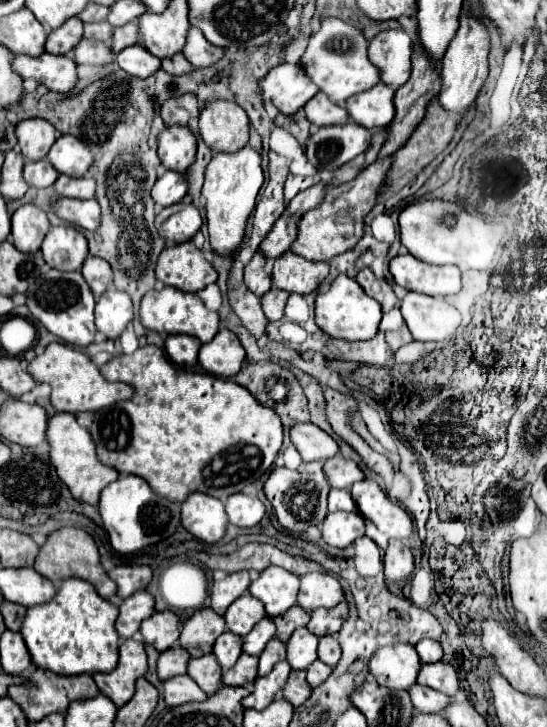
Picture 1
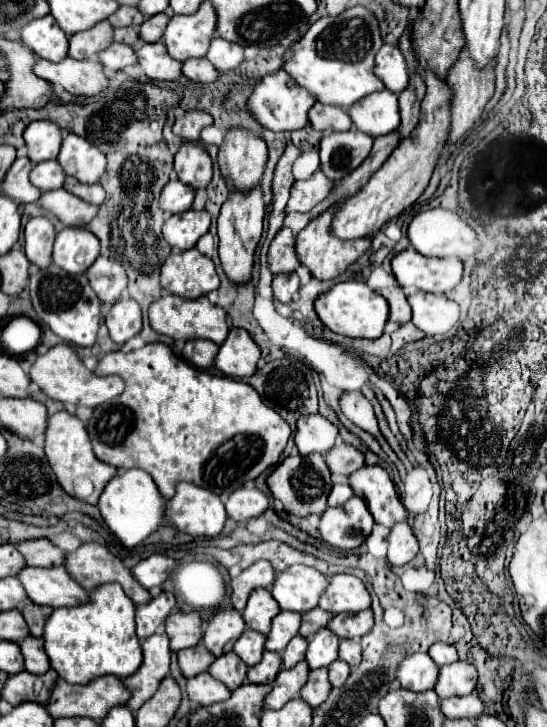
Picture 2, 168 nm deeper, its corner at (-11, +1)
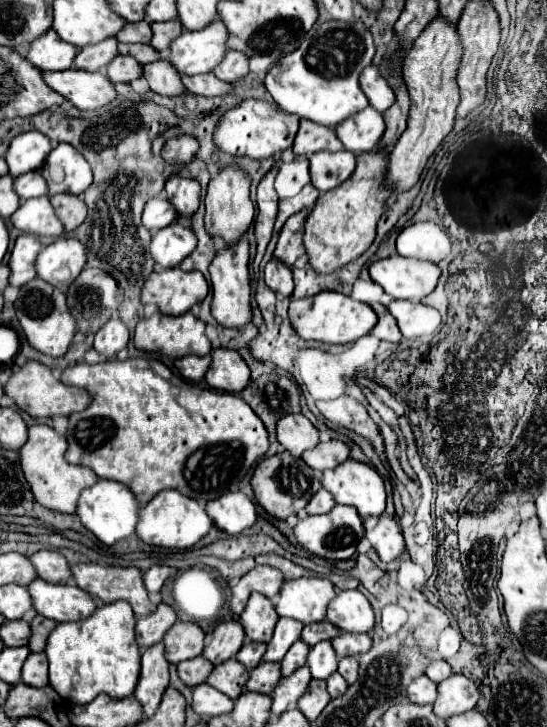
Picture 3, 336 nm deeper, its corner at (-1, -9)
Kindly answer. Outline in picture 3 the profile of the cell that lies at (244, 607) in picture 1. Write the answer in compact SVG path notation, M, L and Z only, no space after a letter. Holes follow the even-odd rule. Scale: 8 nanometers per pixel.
M253 593L245 605L245 611L241 613L241 625L245 629L247 639L251 641L267 643L273 635L277 619L279 615L275 613L273 603L261 593Z

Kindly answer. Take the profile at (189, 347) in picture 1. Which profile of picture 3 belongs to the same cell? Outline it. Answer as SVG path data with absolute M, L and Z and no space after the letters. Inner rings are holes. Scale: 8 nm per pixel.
M185 355L181 359L175 359L175 367L179 369L181 377L187 381L199 381L209 369L209 363L211 363L211 355L205 355L205 357Z

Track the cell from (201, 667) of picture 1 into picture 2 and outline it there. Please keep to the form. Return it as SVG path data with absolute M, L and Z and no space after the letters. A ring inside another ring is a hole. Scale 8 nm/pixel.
M229 651L229 653L225 653L225 655L221 655L221 657L217 657L213 661L213 665L209 667L209 673L215 679L223 681L233 691L233 689L237 689L237 687L241 687L245 683L247 665L233 651Z

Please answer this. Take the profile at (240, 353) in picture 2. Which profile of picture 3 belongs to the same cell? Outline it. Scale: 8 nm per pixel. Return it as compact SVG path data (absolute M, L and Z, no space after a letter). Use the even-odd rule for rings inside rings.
M215 347L213 361L205 375L209 387L229 393L239 393L249 383L249 367L239 355L239 351L229 347Z

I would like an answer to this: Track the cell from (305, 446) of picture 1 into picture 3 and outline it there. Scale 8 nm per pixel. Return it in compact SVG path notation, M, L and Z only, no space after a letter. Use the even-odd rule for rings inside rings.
M285 415L285 419L277 423L277 441L293 457L301 457L305 451L317 447L319 431L305 415Z

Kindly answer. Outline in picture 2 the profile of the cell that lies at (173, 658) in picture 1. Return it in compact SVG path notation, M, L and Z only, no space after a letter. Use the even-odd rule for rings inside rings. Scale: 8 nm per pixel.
M203 643L183 649L177 653L179 655L179 667L183 671L183 675L189 679L193 675L199 675L203 671L209 669L209 665L215 661L215 655L211 655Z

